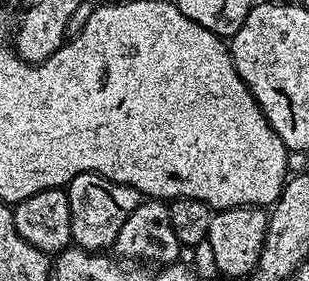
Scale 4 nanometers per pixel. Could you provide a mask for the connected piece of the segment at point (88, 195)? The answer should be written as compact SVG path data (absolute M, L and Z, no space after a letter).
M80 174L69 181L67 187L71 204L72 245L78 250L105 252L113 247L127 221L127 216L140 206L143 195L125 182L112 182L101 174Z

